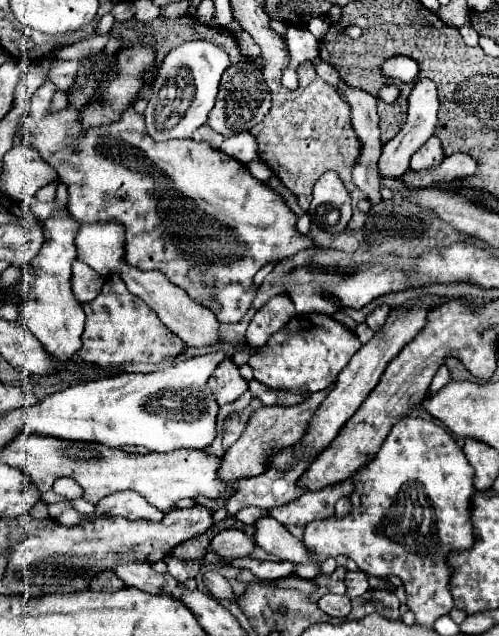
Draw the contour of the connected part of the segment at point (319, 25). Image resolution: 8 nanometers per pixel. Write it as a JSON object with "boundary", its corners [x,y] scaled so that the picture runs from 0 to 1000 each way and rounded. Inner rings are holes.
{"boundary":[[[621,30],[621,36],[617,36],[617,46],[621,46],[637,61],[645,61],[645,58],[657,52],[657,42],[661,42],[661,33],[657,33],[657,30]]]}

